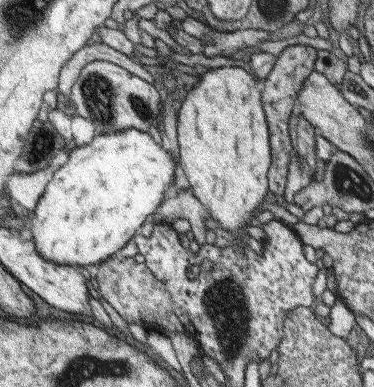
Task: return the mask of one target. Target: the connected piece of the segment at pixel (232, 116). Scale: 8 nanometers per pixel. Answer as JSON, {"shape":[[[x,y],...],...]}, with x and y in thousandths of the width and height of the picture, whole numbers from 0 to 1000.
{"shape":[[[631,158],[599,160],[588,176],[532,194],[521,222],[497,235],[481,269],[471,310],[471,362],[476,362],[473,416],[503,468],[503,491],[529,517],[556,558],[620,605],[620,620],[636,620],[636,636],[652,636],[652,579],[658,563],[690,537],[711,501],[711,447],[722,432],[722,341],[695,271],[695,238],[658,178],[642,176]]]}

